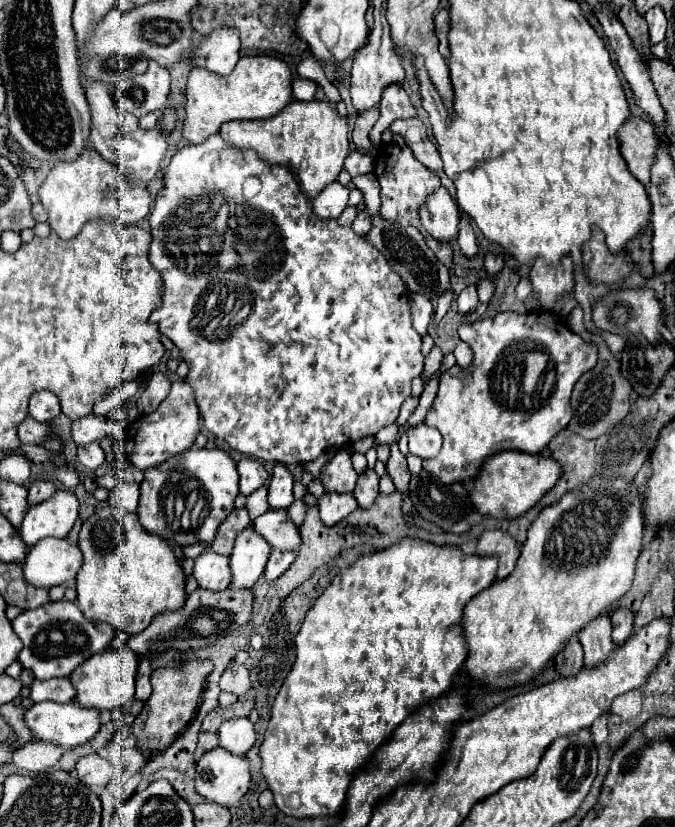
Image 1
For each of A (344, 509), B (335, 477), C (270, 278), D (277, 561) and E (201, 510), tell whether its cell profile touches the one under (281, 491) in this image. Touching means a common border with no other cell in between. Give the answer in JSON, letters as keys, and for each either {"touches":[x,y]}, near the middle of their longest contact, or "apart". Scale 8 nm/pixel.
{"A":"apart","B":"apart","C":{"touches":[280,462]},"D":"apart","E":"apart"}

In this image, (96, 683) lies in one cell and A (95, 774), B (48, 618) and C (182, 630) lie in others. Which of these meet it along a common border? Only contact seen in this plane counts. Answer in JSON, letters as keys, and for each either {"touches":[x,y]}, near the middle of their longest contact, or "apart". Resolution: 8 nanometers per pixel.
{"A":"apart","B":{"touches":[87,659]},"C":{"touches":[134,652]}}

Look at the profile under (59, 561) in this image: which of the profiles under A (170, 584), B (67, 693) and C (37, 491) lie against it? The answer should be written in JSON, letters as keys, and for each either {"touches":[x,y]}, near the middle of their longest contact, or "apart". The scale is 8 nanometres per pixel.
{"A":{"touches":[82,561]},"B":"apart","C":"apart"}

